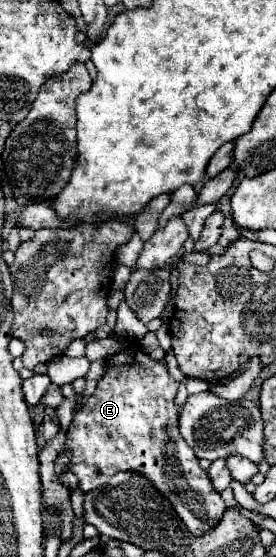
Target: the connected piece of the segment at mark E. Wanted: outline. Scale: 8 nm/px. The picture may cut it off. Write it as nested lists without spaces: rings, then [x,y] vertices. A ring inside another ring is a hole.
[[[130,342],[122,352],[106,358],[104,376],[98,380],[94,394],[74,414],[72,424],[66,432],[66,442],[64,442],[62,450],[68,450],[72,454],[66,470],[70,470],[78,476],[78,480],[80,480],[78,488],[82,492],[104,486],[112,478],[114,472],[132,470],[132,472],[148,478],[150,484],[172,504],[172,508],[176,510],[180,520],[186,524],[186,528],[192,534],[200,536],[208,528],[212,528],[212,524],[216,524],[216,520],[220,520],[226,506],[224,506],[224,500],[220,498],[220,494],[214,490],[208,472],[200,468],[198,458],[194,456],[192,448],[186,444],[186,440],[178,432],[180,410],[174,402],[176,392],[178,392],[178,382],[170,376],[166,362],[152,360],[150,356],[146,356],[142,352],[138,342],[136,344]]]

